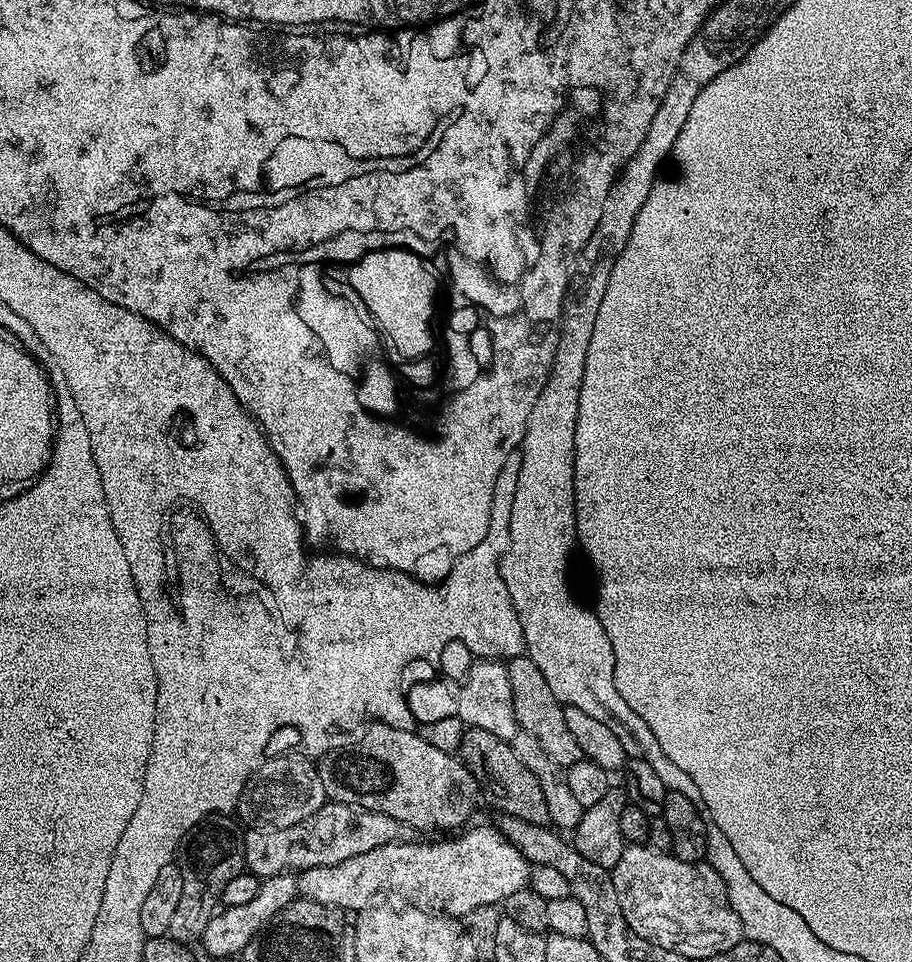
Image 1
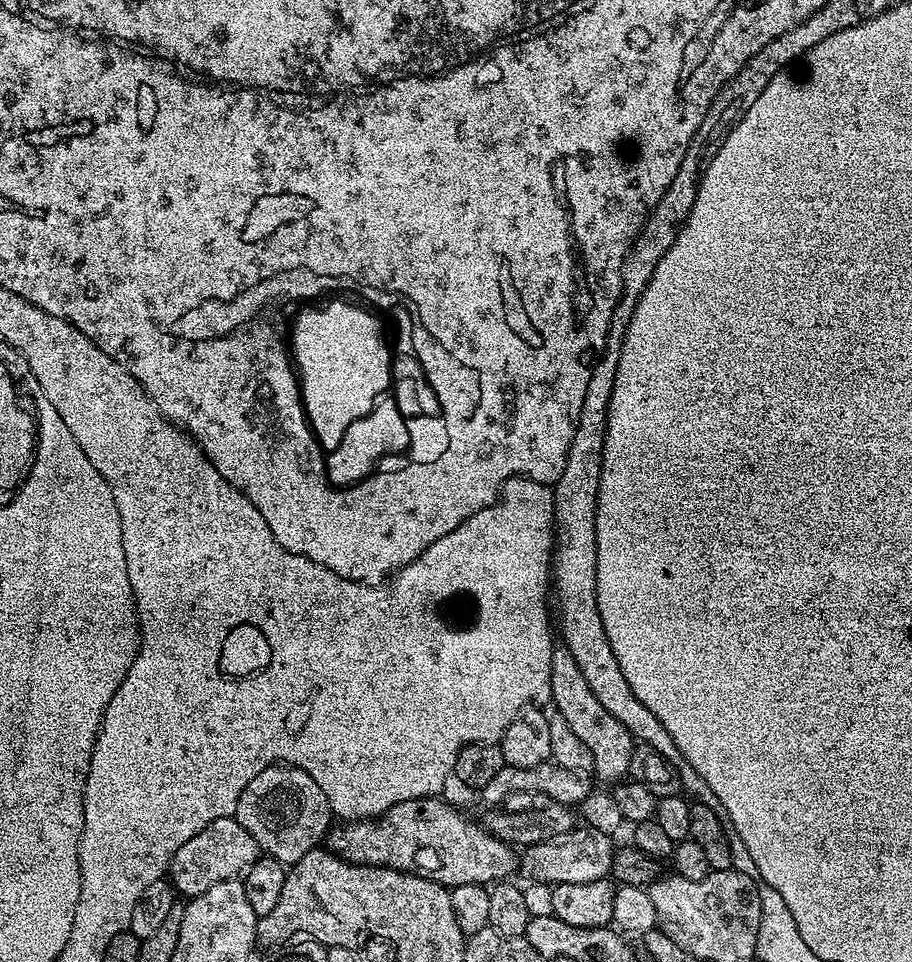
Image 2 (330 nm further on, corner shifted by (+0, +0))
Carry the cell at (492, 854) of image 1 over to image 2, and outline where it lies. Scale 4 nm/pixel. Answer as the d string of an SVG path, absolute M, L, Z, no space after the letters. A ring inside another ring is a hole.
M577 826L561 840L547 840L525 847L522 852L522 868L529 872L533 881L553 886L589 884L603 880L611 873L613 837L602 830Z

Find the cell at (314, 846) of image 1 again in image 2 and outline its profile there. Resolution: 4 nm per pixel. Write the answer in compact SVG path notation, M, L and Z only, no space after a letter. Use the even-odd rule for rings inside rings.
M235 816L218 818L210 822L210 826L206 826L206 830L194 834L194 838L190 838L190 842L186 842L186 846L178 846L178 850L172 856L170 865L170 883L181 897L191 898L210 890L210 886L218 886L218 882L226 882L227 880L243 877L248 867L255 860L259 860L261 855L258 842L254 842L252 835L236 821Z

